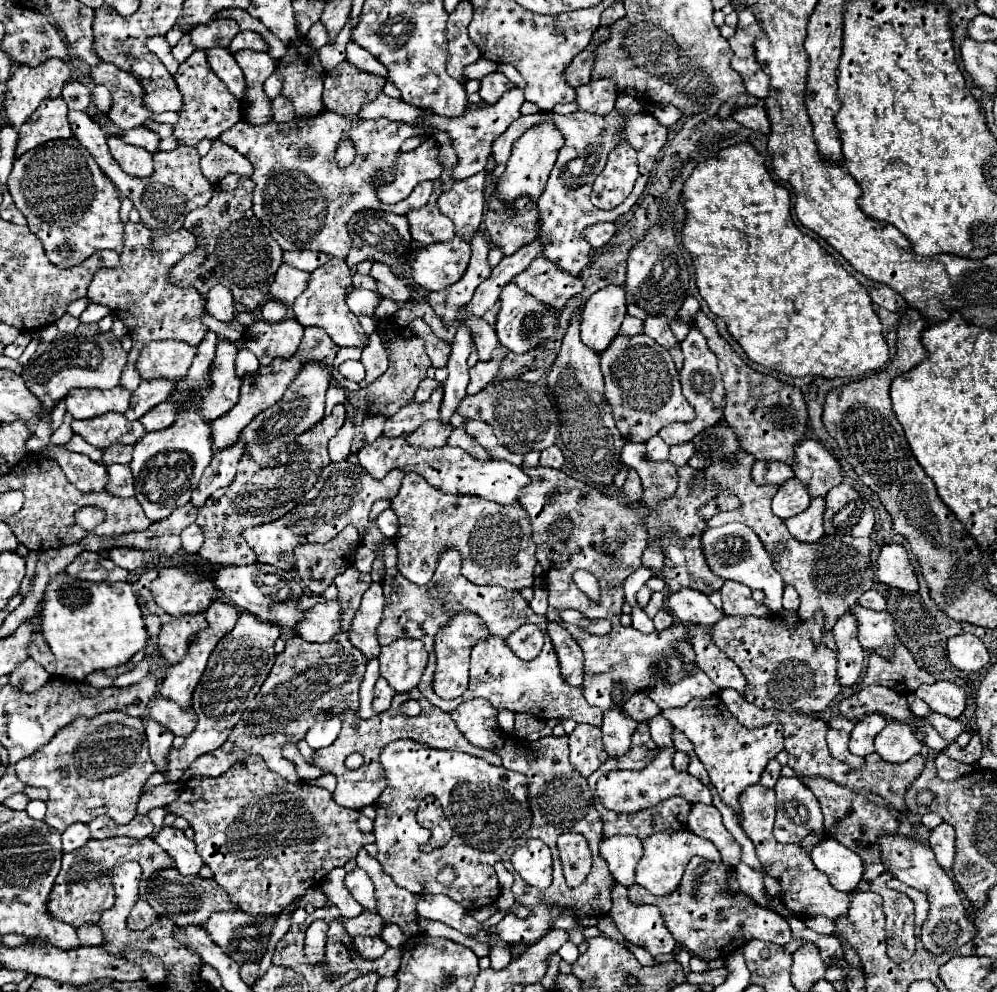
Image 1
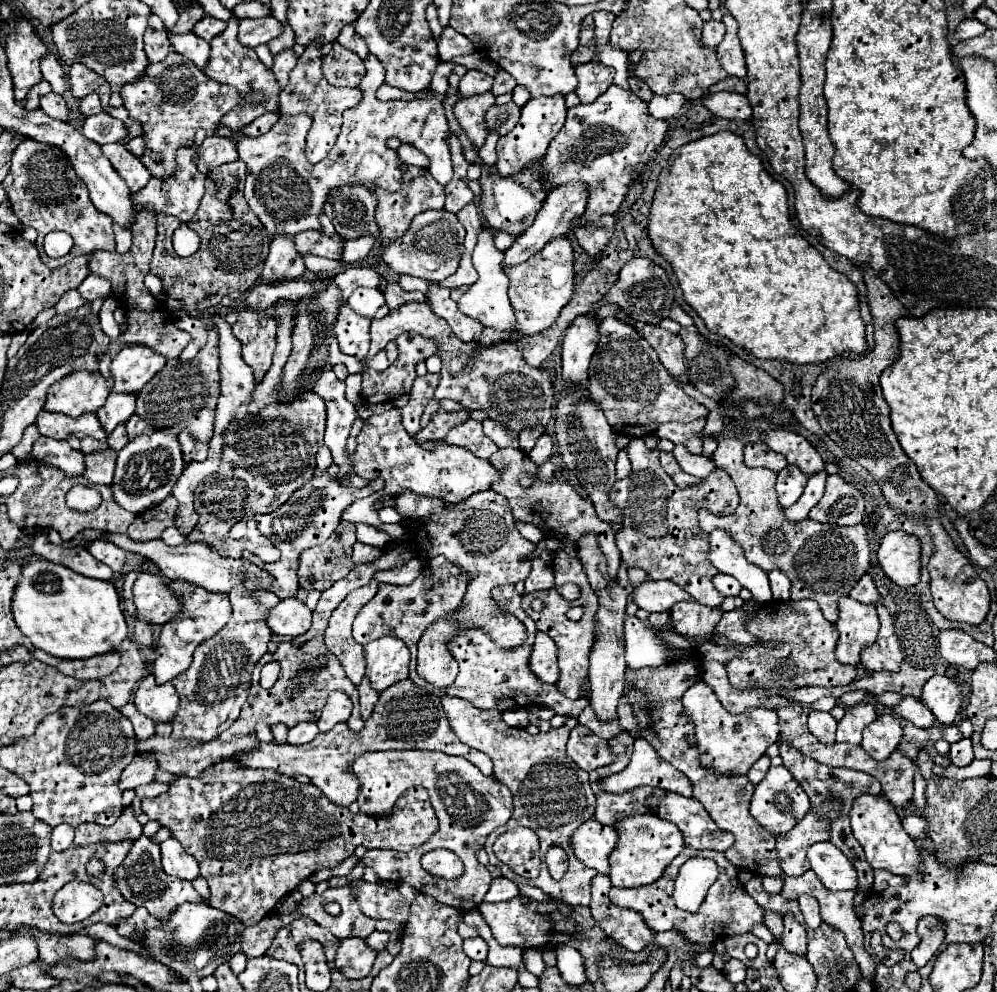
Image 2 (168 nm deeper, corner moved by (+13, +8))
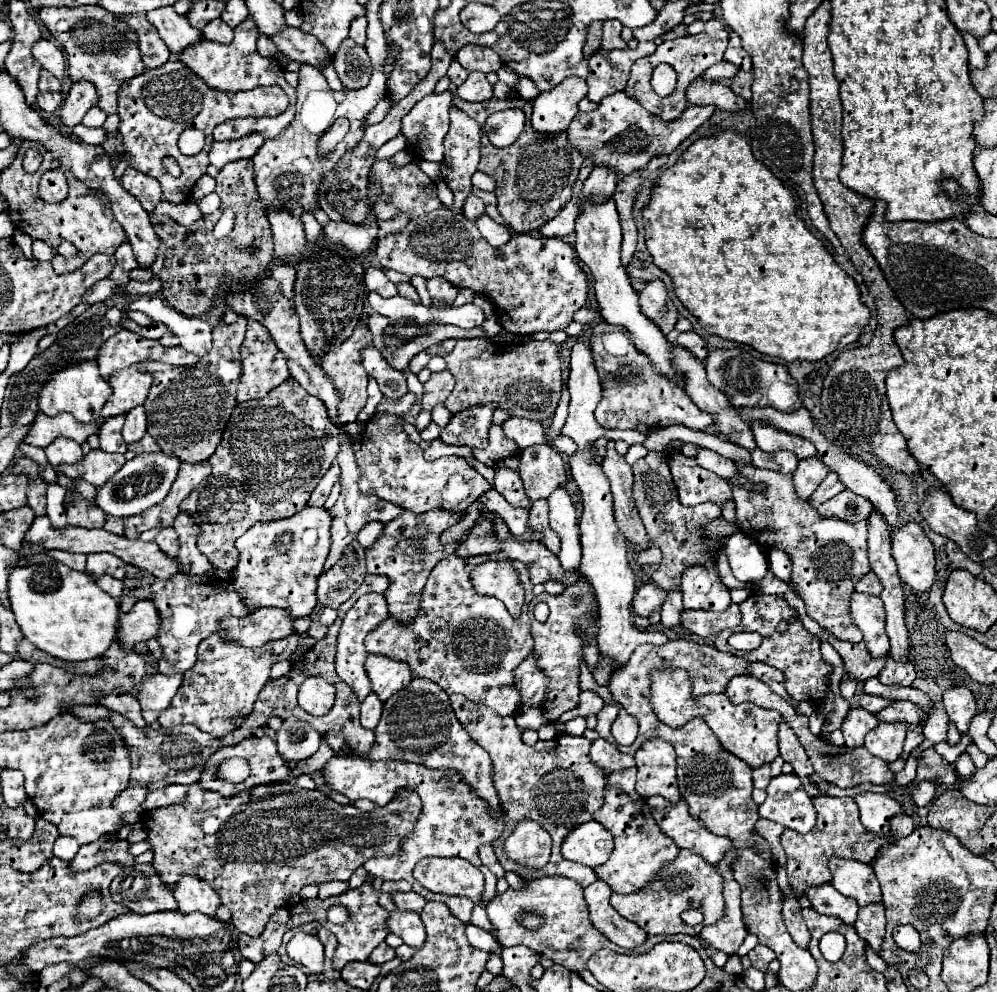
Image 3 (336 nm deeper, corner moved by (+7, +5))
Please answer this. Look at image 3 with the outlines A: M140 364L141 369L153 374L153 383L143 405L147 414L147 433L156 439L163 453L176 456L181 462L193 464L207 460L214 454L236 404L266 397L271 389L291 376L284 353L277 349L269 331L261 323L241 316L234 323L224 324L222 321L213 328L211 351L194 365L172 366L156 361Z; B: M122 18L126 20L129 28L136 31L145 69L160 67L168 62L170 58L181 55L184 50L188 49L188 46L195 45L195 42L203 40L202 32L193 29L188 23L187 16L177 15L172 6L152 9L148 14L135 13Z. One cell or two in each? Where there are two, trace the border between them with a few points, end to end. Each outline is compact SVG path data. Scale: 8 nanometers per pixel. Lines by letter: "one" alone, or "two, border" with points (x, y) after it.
A: two, border (247, 320), (244, 338), (239, 346), (241, 373), (235, 394), (239, 402)
B: two, border (147, 14), (147, 19), (156, 29), (160, 39), (172, 56)

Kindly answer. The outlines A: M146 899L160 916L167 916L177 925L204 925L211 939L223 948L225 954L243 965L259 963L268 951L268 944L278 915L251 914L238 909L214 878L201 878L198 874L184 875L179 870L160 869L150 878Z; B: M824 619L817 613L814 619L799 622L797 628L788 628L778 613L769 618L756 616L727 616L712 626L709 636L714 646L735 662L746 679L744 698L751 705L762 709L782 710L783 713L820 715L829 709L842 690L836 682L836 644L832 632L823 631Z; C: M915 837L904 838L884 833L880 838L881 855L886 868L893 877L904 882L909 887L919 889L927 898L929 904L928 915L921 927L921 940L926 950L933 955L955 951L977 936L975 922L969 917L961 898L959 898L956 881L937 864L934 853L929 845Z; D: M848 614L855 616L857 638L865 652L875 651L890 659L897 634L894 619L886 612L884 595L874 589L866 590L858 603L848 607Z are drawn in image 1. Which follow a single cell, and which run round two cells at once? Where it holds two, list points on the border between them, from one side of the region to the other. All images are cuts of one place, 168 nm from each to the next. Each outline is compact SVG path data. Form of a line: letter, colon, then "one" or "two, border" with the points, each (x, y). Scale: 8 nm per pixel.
A: two, border (237, 909), (214, 912), (204, 922), (204, 925)
B: one
C: one
D: two, border (857, 603), (870, 609), (885, 611)

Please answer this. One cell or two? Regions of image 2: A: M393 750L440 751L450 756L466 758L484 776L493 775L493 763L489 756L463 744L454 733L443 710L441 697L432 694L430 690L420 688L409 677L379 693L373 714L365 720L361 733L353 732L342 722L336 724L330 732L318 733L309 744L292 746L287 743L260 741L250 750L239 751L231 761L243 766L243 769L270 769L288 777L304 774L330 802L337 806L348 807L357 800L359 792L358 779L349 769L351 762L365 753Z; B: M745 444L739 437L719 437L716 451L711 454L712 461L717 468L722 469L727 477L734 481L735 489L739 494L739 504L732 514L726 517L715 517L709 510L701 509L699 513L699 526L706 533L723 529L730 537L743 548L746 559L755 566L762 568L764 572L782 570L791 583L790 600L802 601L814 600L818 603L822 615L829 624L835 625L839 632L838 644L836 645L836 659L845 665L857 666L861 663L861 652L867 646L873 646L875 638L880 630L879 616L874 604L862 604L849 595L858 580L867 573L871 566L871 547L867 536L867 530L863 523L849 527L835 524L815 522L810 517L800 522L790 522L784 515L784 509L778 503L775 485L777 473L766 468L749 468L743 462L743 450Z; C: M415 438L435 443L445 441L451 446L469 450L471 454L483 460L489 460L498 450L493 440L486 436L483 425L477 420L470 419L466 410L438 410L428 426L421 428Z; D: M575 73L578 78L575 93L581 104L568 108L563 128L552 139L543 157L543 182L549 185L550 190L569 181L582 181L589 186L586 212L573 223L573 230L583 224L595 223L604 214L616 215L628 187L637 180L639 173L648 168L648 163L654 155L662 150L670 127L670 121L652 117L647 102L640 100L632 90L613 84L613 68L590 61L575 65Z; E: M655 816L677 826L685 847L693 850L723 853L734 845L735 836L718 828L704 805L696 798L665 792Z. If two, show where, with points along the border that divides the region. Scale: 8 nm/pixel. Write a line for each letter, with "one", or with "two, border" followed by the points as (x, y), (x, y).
A: one
B: two, border (848, 595), (843, 595), (837, 601), (838, 618), (835, 624)
C: two, border (469, 420), (455, 425), (446, 434), (445, 440)
D: two, border (612, 82), (596, 99), (590, 103), (581, 104)
E: one

